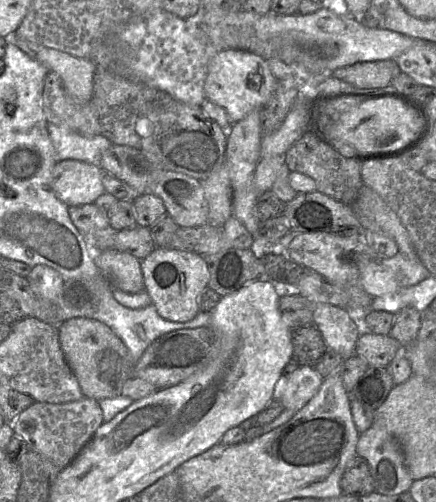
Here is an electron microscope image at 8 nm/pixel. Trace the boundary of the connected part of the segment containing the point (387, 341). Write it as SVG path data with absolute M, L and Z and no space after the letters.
M363 331L356 343L356 353L364 358L369 366L389 366L391 361L402 354L402 346L389 335Z

